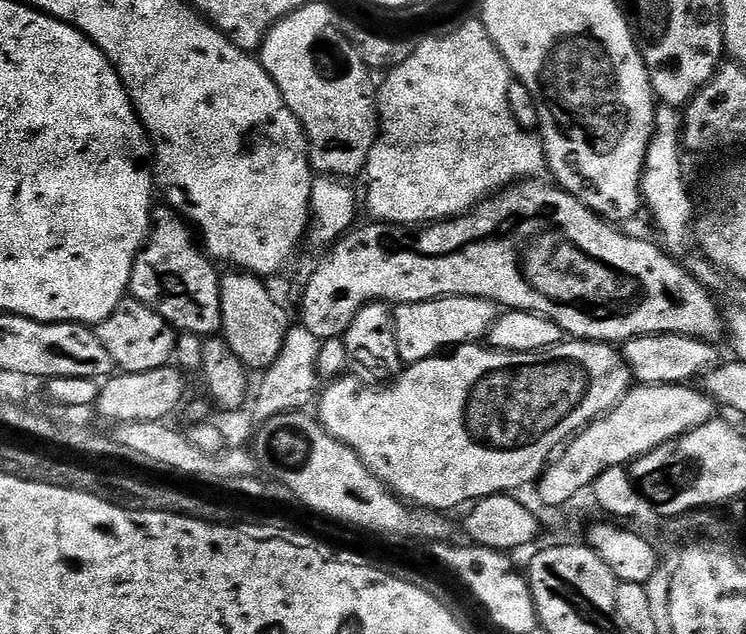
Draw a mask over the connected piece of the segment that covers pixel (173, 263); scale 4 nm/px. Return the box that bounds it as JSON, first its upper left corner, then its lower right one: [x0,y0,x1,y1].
[130,206,224,338]

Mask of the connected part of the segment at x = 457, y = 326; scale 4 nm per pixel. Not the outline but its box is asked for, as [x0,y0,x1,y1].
[394,296,498,365]

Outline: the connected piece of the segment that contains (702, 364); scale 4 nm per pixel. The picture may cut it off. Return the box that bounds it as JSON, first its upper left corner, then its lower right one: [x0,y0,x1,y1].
[622,336,722,385]

